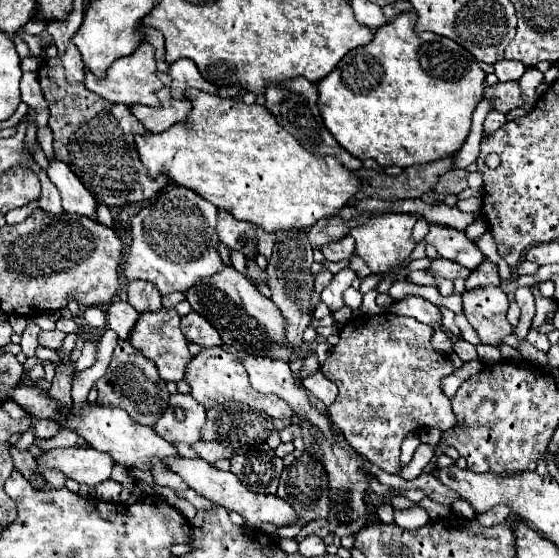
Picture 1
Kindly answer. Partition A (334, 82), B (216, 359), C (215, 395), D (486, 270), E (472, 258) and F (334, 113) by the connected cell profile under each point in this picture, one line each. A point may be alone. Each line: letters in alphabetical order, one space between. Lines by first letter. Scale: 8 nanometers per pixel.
A F
B C
D
E

